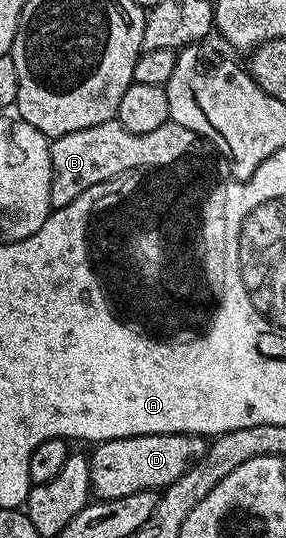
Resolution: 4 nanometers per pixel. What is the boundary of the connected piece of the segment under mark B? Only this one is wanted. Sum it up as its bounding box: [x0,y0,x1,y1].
[50,120,196,208]

